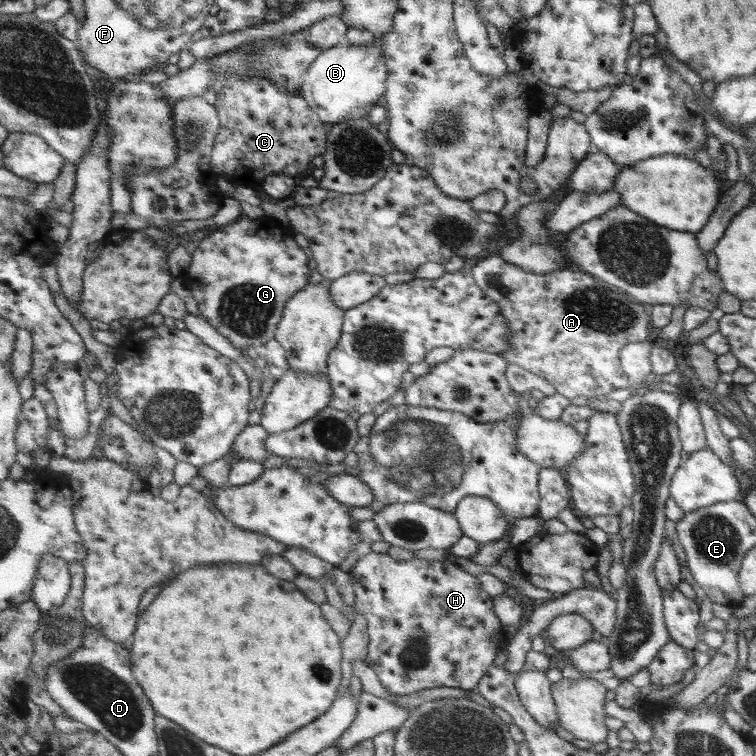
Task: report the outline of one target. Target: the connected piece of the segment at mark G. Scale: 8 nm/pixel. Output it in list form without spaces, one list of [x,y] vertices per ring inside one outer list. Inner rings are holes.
[[[241,215],[227,225],[216,227],[199,242],[182,278],[191,290],[201,315],[225,335],[235,348],[243,352],[252,346],[261,352],[269,340],[275,339],[285,305],[295,293],[307,286],[312,270],[311,255],[295,242],[288,226],[269,219],[258,220]]]

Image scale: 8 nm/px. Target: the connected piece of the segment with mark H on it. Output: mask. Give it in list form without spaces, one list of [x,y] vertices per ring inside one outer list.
[[[370,551],[367,555],[359,558],[354,566],[350,569],[352,582],[354,585],[355,596],[355,612],[361,612],[368,622],[368,632],[370,634],[371,642],[369,642],[369,658],[368,662],[376,670],[377,678],[381,680],[383,686],[395,694],[395,696],[409,696],[409,694],[415,694],[415,692],[421,692],[421,690],[429,690],[429,688],[437,688],[440,686],[447,686],[451,688],[464,688],[468,691],[475,691],[477,683],[479,682],[481,675],[485,674],[495,661],[495,648],[504,646],[507,641],[505,634],[502,632],[502,626],[500,620],[497,619],[495,610],[491,610],[491,598],[481,590],[479,582],[477,582],[477,576],[461,570],[457,564],[445,559],[442,562],[439,561],[427,561],[423,559],[412,558],[411,560],[395,560],[393,556],[384,553]]]

